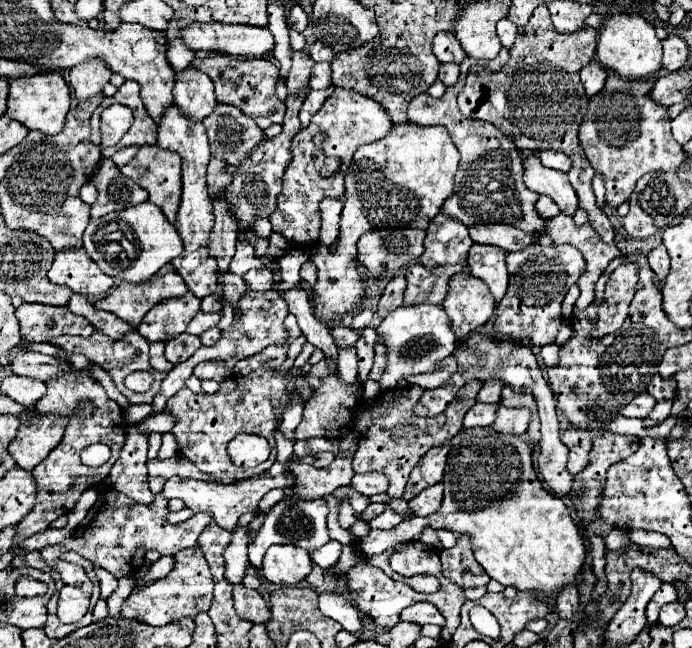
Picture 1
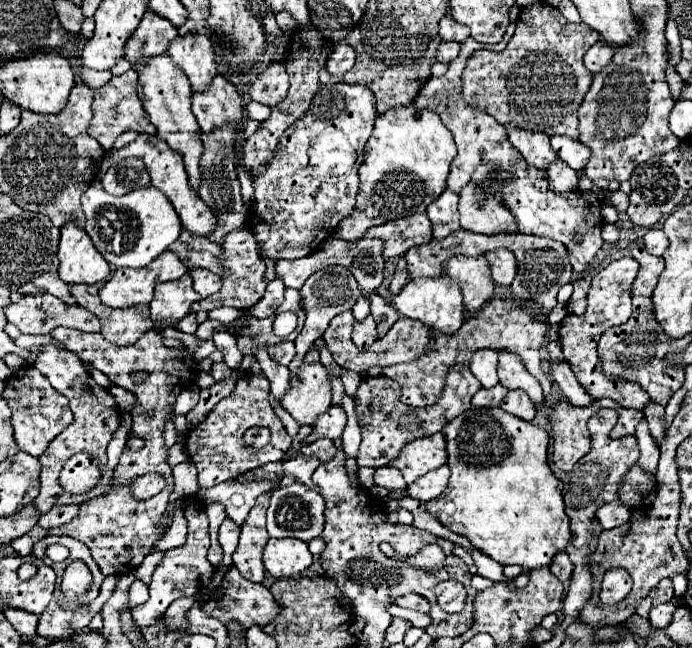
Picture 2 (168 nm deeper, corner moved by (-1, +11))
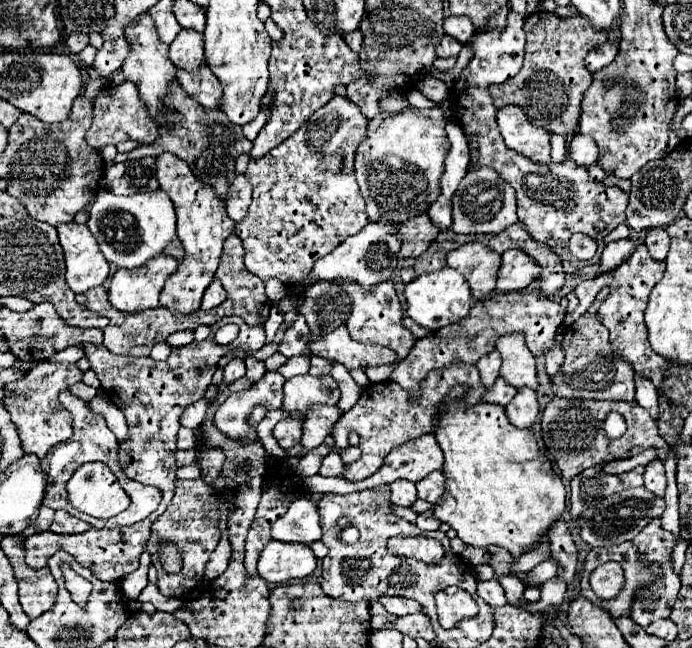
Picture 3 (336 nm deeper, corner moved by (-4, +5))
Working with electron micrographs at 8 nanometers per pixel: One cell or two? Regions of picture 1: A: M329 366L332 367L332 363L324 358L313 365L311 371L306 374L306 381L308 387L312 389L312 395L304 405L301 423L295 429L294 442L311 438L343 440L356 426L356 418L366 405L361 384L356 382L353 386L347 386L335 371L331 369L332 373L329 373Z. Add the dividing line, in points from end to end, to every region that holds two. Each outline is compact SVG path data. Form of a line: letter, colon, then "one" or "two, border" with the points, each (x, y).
A: one

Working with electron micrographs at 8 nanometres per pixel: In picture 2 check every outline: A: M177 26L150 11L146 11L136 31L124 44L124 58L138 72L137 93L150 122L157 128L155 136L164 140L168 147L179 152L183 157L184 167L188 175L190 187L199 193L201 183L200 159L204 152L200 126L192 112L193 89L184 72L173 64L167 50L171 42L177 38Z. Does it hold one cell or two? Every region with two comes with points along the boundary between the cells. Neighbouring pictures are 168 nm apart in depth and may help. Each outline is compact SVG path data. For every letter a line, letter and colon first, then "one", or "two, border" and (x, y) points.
A: two, border (166, 53), (153, 55), (145, 63), (134, 67)

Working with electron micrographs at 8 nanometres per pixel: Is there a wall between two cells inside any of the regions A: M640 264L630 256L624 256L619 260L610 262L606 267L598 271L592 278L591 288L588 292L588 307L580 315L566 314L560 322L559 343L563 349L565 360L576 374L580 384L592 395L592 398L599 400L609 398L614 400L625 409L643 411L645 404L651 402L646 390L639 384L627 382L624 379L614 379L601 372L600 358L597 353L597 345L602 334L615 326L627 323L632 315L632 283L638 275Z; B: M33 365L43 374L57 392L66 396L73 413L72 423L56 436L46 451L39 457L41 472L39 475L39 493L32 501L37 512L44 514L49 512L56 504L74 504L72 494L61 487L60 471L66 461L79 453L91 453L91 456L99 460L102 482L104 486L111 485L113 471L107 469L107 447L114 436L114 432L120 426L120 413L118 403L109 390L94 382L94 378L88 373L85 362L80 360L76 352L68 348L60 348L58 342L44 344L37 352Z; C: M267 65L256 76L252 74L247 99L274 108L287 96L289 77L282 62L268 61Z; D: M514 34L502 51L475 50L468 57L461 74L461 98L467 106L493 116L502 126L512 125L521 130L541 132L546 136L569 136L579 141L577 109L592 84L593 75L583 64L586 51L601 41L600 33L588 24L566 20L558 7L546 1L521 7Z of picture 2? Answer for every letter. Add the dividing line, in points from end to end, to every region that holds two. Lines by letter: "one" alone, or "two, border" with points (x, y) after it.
A: one
B: one
C: one
D: one

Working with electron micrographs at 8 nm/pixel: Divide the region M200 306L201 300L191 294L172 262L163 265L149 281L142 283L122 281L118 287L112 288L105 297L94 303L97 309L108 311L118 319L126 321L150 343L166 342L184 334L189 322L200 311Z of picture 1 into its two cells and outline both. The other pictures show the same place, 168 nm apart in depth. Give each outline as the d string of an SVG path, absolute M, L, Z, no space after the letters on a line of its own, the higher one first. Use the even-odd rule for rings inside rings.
M169 262L163 265L149 281L144 281L142 283L122 281L122 283L119 283L118 287L112 288L105 297L94 303L94 307L101 311L112 313L112 315L126 321L129 326L136 329L141 325L145 314L148 313L154 305L158 305L158 303L162 303L166 299L179 297L187 293L187 291L188 287L184 283L183 277L177 273L172 262Z
M191 291L154 305L135 330L150 343L166 342L184 334L189 322L200 311L201 300Z

